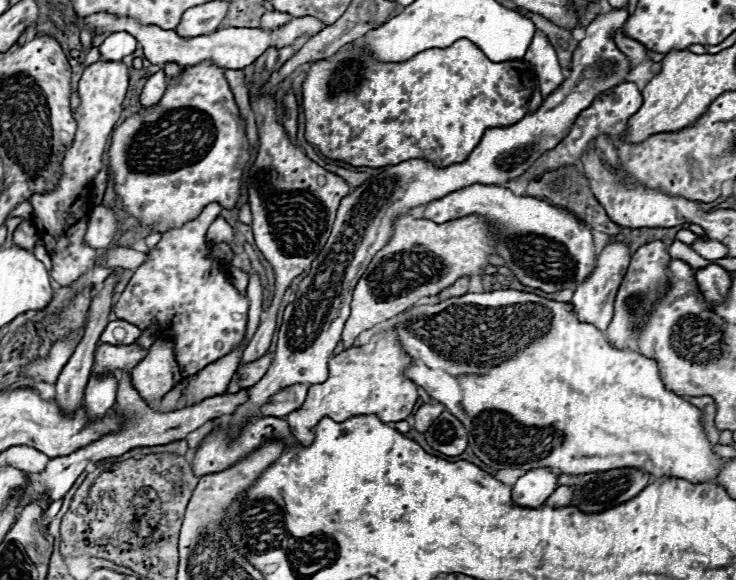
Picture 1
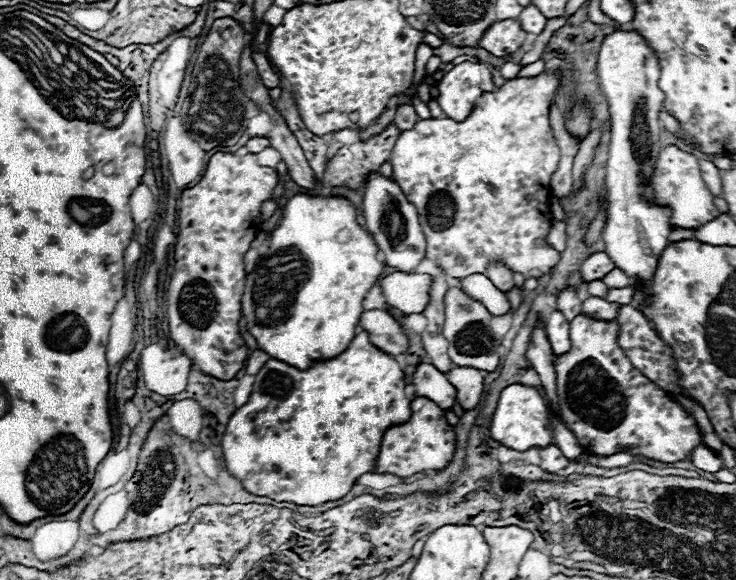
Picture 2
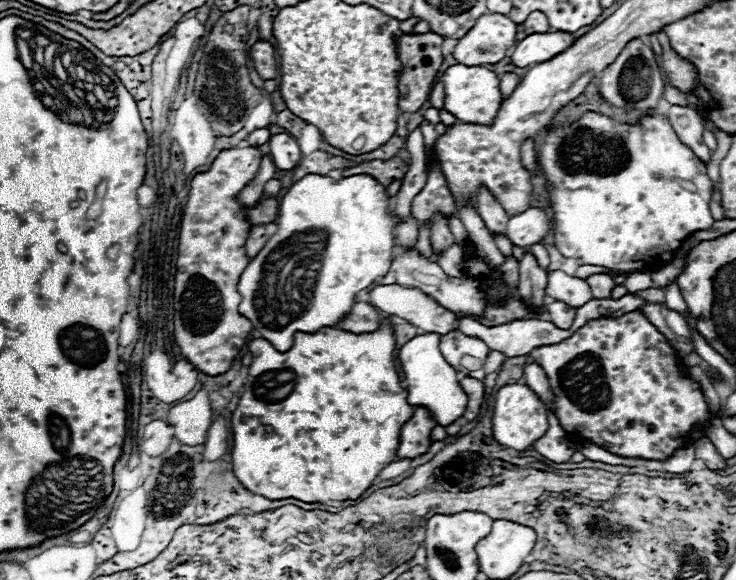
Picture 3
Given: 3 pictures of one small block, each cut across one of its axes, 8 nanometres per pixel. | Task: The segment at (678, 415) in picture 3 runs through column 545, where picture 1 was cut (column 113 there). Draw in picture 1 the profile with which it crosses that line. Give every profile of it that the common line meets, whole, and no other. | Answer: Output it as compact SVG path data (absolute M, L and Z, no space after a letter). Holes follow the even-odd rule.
M102 344L96 350L94 356L94 372L104 374L108 370L126 370L128 374L132 368L146 356L146 350L140 350L138 344L130 346L112 346L112 344Z

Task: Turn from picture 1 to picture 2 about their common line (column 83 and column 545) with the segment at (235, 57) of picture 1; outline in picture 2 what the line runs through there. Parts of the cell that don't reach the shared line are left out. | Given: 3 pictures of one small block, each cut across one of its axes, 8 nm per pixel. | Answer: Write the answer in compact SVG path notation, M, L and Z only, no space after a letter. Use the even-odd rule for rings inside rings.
M534 4L524 6L524 10L520 12L520 16L518 16L516 20L522 24L522 28L524 28L526 32L534 32L534 34L540 34L540 32L544 30L546 22L548 22L548 18L546 18L546 16L540 12L540 8L534 6Z

